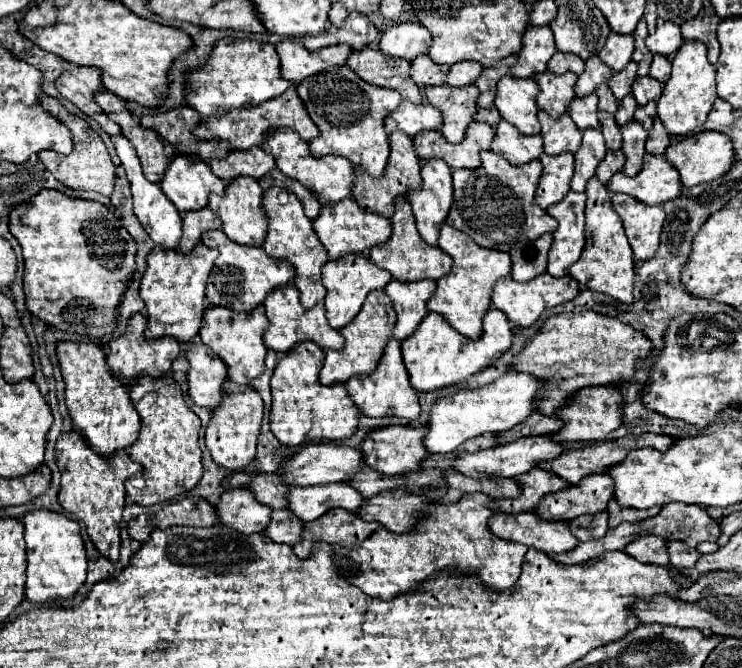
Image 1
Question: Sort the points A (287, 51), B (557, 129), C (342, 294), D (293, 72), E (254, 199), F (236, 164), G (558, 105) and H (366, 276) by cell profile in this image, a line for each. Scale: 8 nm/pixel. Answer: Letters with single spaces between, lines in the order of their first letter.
A D
B
C H
E
F
G

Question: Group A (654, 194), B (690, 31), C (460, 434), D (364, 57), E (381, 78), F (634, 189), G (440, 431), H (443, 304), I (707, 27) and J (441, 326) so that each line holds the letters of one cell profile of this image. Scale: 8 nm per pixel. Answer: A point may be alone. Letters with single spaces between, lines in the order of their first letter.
A F
B I
C G
D E
H
J

